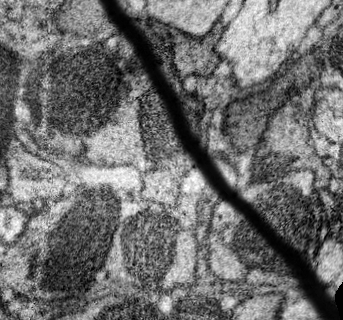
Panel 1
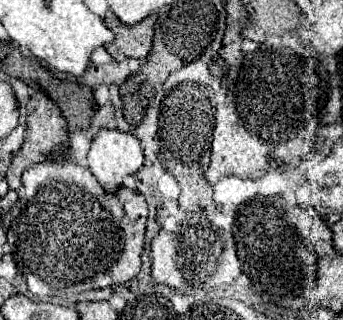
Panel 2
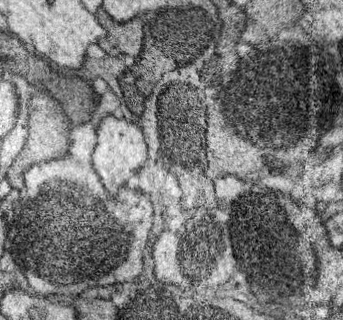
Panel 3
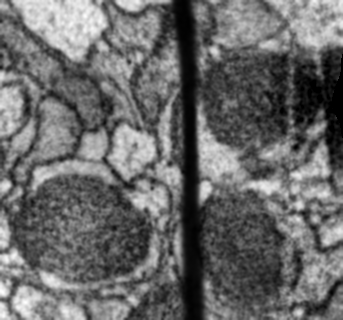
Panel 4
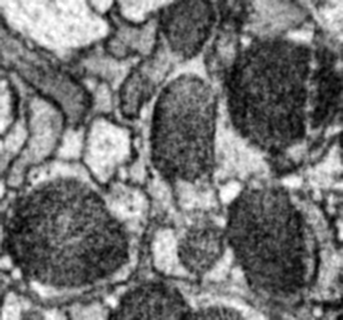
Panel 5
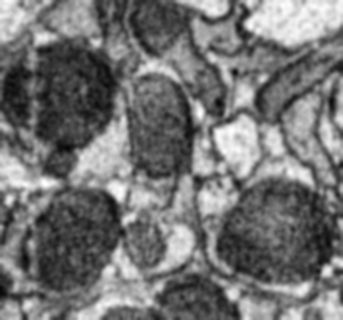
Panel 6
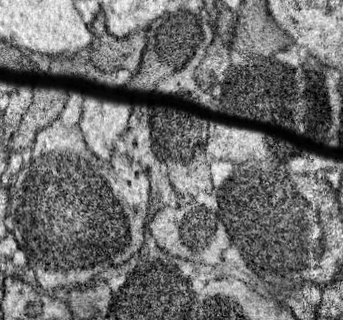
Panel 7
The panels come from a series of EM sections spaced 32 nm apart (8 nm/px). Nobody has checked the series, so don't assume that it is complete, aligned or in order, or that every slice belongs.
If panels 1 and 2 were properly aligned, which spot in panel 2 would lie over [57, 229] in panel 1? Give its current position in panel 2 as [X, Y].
[298, 242]

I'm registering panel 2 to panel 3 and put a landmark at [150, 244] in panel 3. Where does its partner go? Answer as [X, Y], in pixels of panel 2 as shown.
[146, 240]

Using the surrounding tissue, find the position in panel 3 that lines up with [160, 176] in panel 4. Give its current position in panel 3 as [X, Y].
[144, 181]

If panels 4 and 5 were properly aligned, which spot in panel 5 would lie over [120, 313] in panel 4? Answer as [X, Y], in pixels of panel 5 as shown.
[102, 318]

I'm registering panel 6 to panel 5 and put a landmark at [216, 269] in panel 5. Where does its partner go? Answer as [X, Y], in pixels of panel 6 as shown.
[128, 269]

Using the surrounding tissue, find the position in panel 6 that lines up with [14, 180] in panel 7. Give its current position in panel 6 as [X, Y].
[330, 209]

